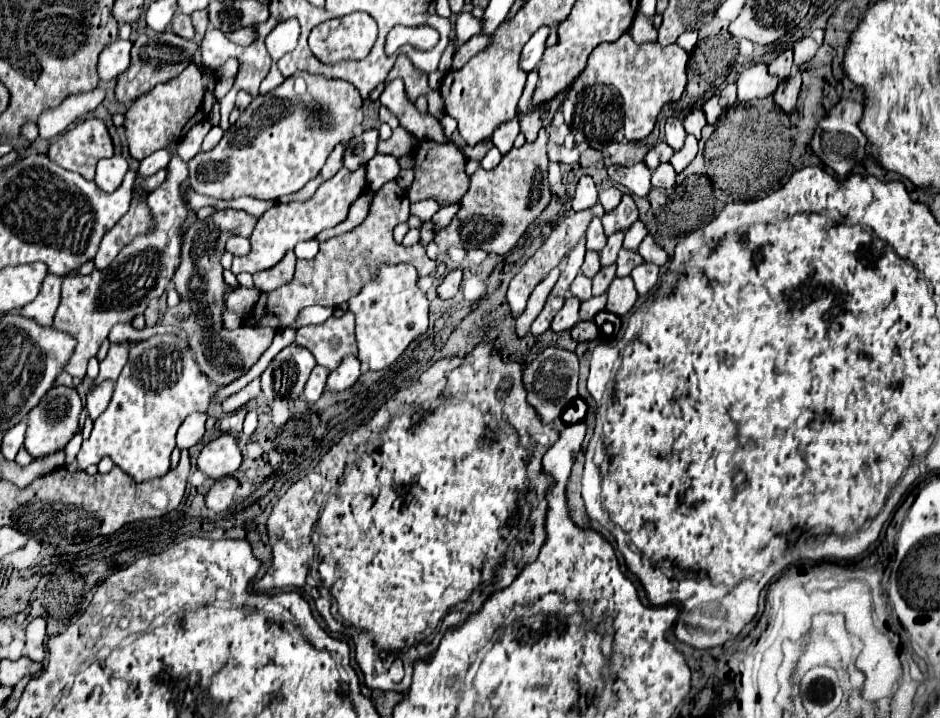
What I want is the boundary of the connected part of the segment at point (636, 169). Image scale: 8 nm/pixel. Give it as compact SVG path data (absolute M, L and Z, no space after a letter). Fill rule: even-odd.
M643 162L633 166L611 166L609 178L627 186L637 196L647 196L651 190L651 170Z

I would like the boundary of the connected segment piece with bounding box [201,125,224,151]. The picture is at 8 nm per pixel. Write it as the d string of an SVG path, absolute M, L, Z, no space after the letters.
M212 126L208 134L205 136L201 145L202 151L209 151L213 149L223 137L223 130L220 126Z

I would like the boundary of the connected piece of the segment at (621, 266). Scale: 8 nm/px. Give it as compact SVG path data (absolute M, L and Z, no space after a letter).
M623 248L619 252L619 258L617 258L617 276L629 276L631 270L635 266L639 266L639 264L643 264L641 256L637 252L633 252L633 250L625 250Z

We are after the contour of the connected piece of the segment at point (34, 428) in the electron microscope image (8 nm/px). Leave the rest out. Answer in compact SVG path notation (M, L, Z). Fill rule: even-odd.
M53 386L41 398L41 402L29 412L29 428L27 428L27 436L25 436L27 452L33 458L37 458L37 456L51 454L51 452L67 446L67 442L73 438L73 434L79 428L79 414L81 414L81 410L83 410L83 402L81 402L81 396L77 394L75 388Z

